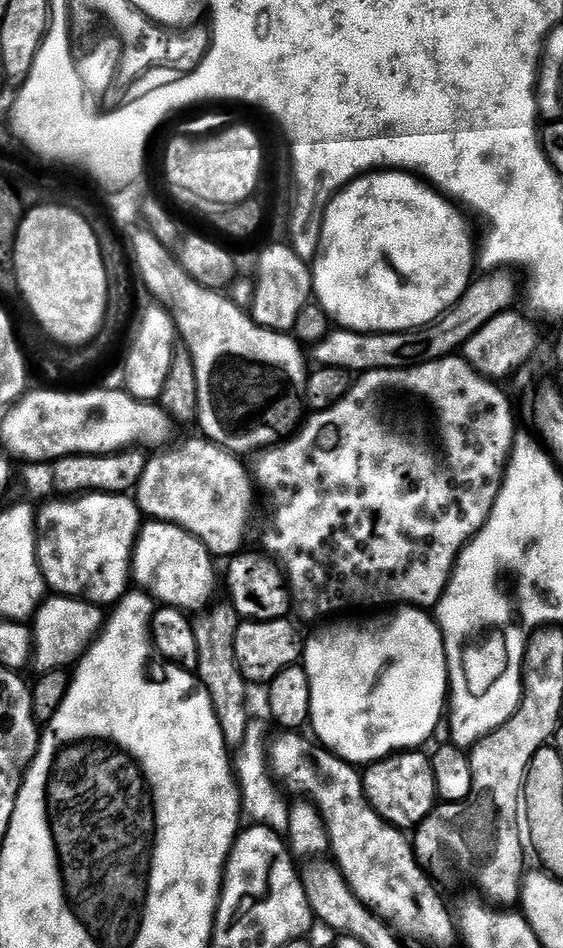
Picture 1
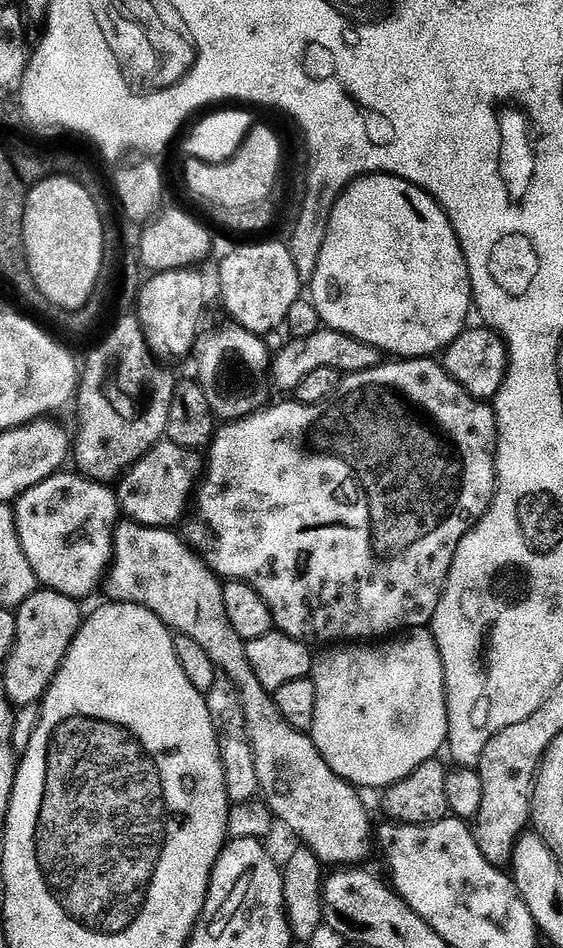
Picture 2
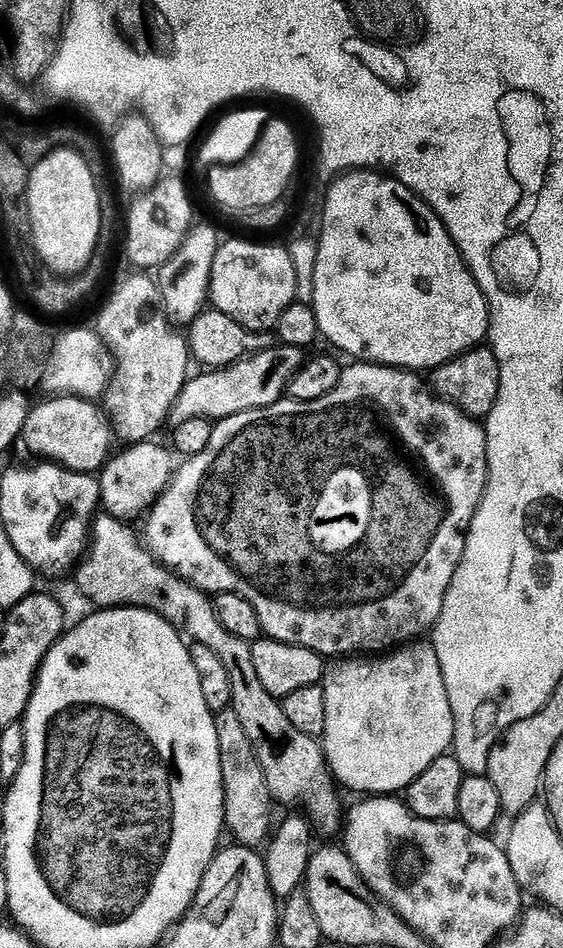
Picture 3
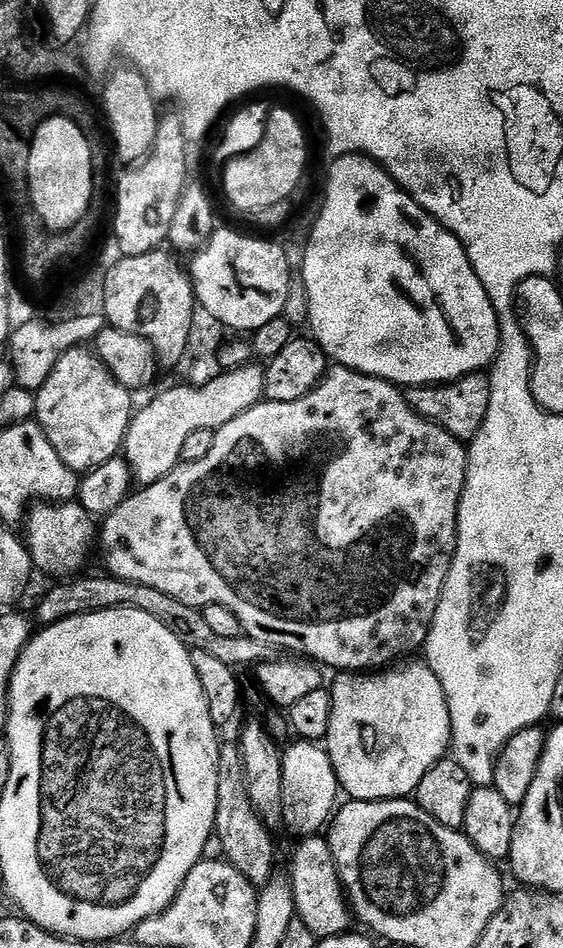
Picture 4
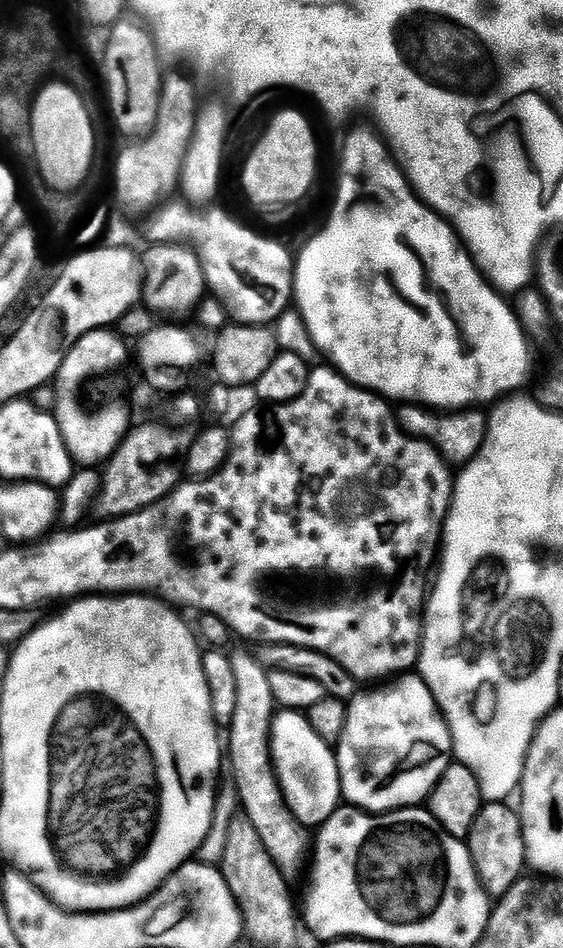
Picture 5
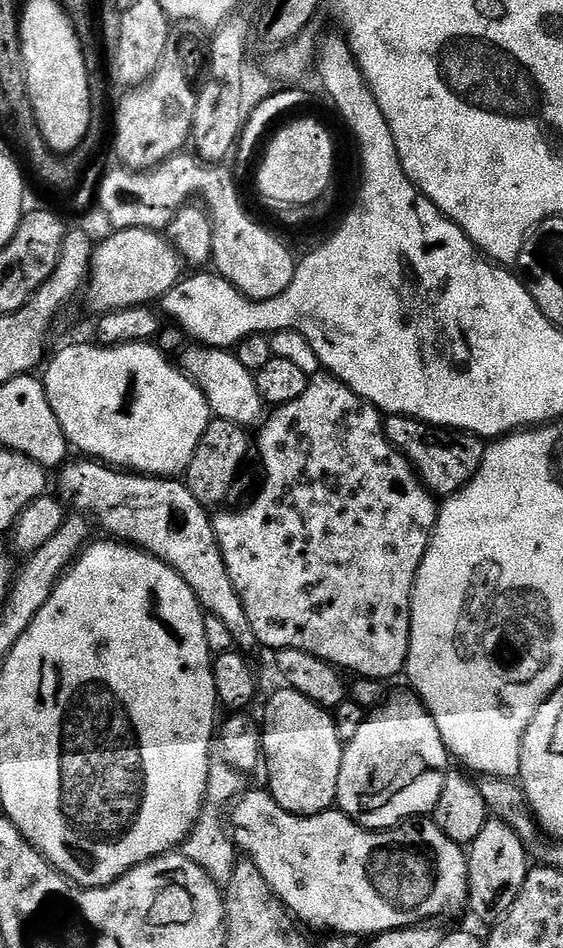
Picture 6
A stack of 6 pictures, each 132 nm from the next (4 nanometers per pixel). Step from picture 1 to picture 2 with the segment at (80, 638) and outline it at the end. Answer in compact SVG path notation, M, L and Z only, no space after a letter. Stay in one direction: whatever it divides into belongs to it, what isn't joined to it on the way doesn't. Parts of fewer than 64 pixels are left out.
M42 590L32 595L26 605L26 616L21 619L18 639L8 660L5 661L4 687L15 705L39 703L48 686L57 679L60 665L66 659L80 629L83 628L81 603L57 592Z

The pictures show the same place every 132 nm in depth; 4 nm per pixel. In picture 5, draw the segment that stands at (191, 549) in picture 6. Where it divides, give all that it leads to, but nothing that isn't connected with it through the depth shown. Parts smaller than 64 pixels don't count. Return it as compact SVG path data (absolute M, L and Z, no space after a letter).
M233 651L231 658L234 679L238 685L238 702L234 718L226 732L226 756L227 759L228 756L232 759L232 776L236 779L234 787L239 796L239 807L254 830L258 830L262 846L270 850L270 858L274 858L285 880L295 882L303 872L305 875L314 840L305 824L294 818L280 789L272 762L272 720L276 717L278 705L270 690L269 671L255 660L251 651Z

